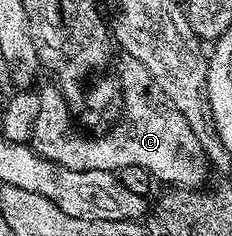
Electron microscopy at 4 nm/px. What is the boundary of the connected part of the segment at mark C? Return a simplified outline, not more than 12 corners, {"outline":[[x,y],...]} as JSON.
{"outline":[[117,61],[123,129],[77,128],[41,87],[29,144],[73,171],[141,166],[200,188],[202,144],[159,81]]}

